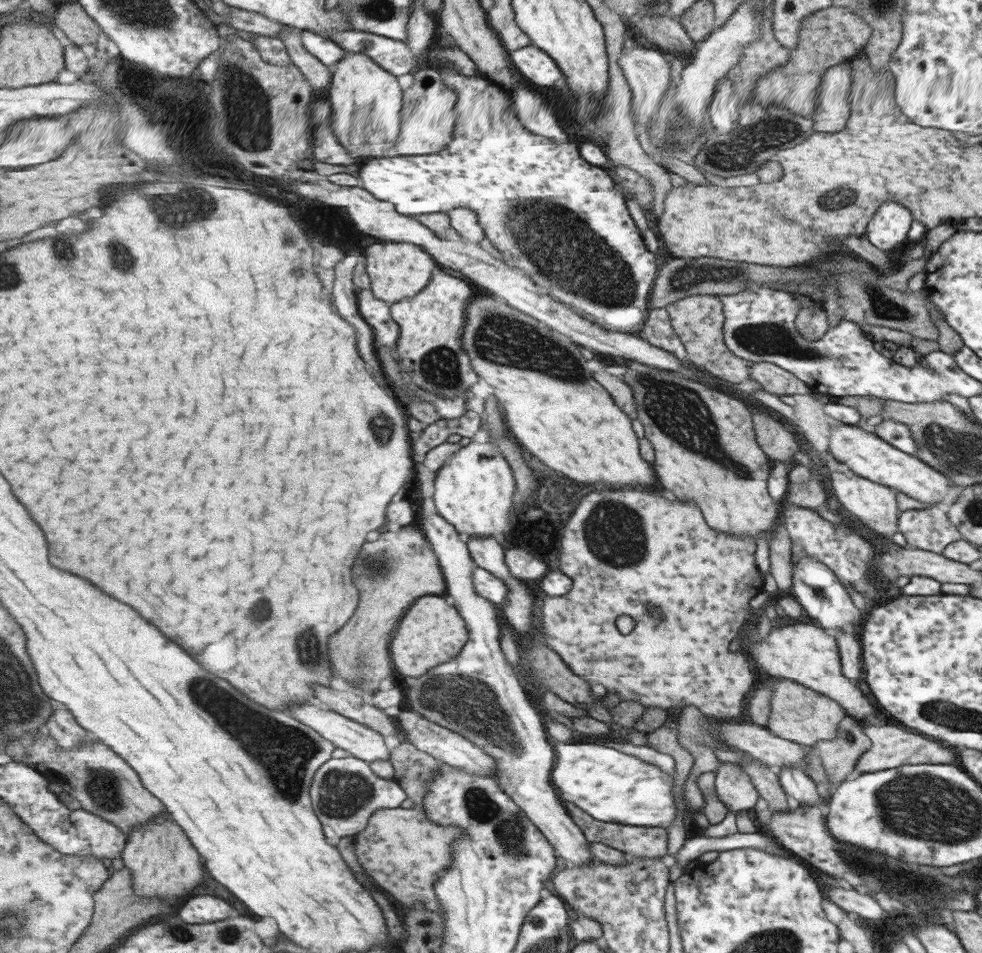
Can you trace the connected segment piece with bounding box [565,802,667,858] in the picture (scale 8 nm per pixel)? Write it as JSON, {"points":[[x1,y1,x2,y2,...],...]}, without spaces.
{"points":[[565,802,573,823,589,843,597,842,624,852,628,857,661,858,667,854,667,834,661,827,630,827,599,822,576,806]]}

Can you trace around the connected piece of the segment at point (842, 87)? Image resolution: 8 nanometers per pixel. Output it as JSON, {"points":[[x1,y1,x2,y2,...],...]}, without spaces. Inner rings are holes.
{"points":[[849,62,831,66,823,72,815,92,815,112,811,116,813,130,839,132,849,117,849,92,852,91,852,68]]}

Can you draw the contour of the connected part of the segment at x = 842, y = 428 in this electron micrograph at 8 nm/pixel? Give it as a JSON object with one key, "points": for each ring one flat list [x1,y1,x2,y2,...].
{"points":[[843,423,831,427,826,452,834,458,835,462,843,462,851,473,886,486,895,492,903,492,908,497,927,503,929,506,937,503,951,504,959,497,960,489,953,487,947,476,929,468,929,465,914,455,893,448,893,445,881,440,875,432,867,432,857,424]]}

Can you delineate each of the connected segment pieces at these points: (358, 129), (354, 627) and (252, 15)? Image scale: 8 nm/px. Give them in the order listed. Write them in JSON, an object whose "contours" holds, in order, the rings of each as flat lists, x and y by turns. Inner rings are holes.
{"contours":[[[348,52,345,58,333,68,332,85,328,92,333,104,333,132,337,140,357,158,381,158,393,156,399,128,399,110,401,108,401,90,393,78,365,54]],[[405,525,396,530,379,534,375,542,365,544,361,560,357,560,357,588,361,588,361,608,357,616,349,620,331,640,331,662,333,676,341,677,349,685,371,692,377,688,381,678,391,676,387,642,391,632,399,622,405,606,409,606,415,596,443,594,445,582,439,572,436,556,420,530],[437,566,437,568,435,568],[369,580,369,582,367,582]],[[229,6,231,9,231,24,234,30,244,30,258,35,279,38,283,32,284,24,275,22,261,12,251,12,251,10,241,10,235,6]]]}

